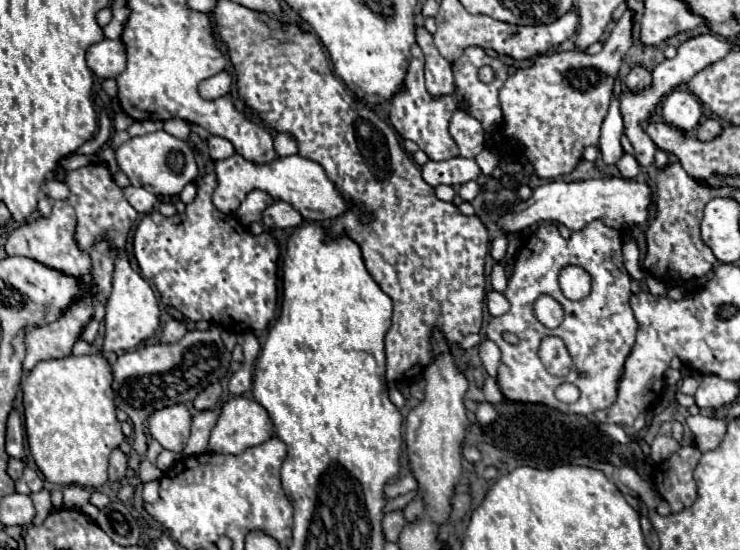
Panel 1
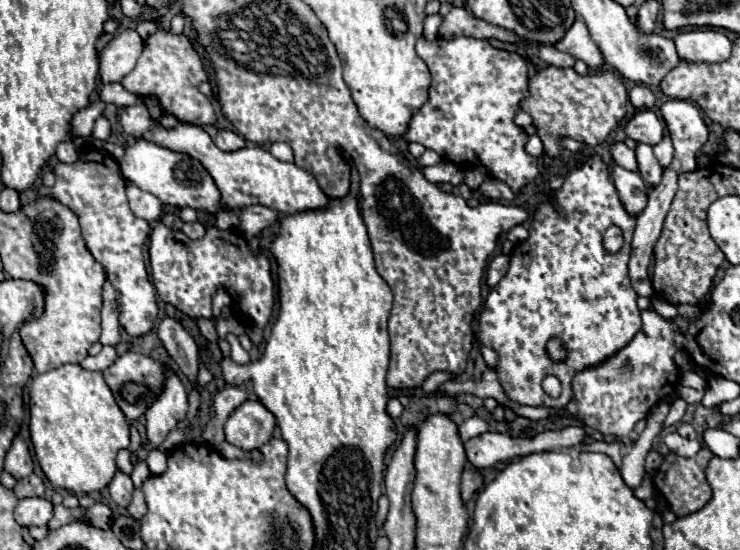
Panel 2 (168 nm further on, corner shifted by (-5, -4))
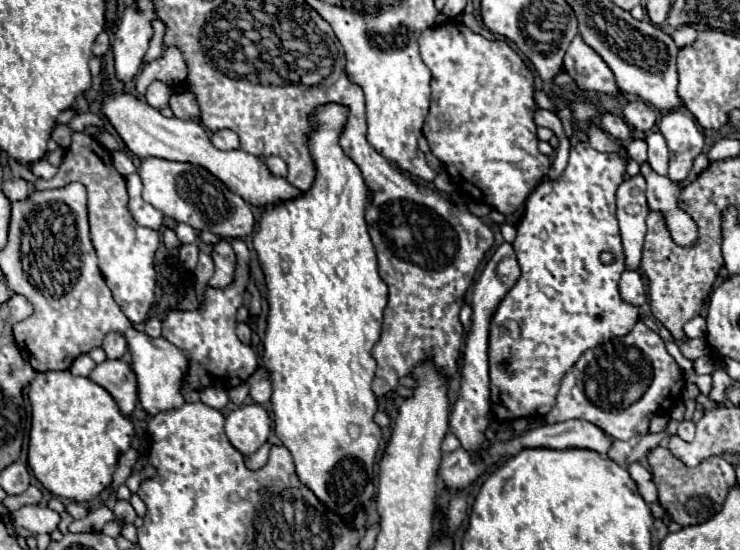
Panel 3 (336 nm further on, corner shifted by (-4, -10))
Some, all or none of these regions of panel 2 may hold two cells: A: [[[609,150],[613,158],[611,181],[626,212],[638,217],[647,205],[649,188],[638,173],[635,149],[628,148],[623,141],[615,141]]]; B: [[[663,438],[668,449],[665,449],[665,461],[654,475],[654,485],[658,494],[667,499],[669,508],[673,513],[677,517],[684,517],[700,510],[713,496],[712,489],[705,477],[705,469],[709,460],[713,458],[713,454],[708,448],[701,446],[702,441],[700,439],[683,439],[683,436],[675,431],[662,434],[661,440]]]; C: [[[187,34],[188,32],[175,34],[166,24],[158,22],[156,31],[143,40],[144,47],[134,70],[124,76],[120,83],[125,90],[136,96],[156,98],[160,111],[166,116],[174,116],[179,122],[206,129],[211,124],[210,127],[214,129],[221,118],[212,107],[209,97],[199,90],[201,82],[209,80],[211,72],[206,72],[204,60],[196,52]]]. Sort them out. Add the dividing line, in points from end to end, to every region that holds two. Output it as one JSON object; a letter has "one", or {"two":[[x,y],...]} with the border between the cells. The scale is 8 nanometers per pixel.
{"A":{"two":[[612,163],[615,162],[626,169],[637,171]]},"B":{"two":[[701,446],[693,456],[688,457],[680,456],[673,452],[666,452]]},"C":"one"}

